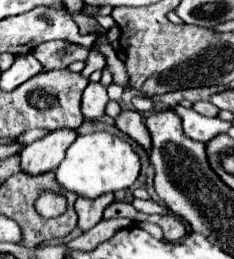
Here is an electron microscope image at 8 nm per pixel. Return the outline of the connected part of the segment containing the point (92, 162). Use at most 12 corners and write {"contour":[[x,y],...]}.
{"contour":[[79,135],[55,169],[77,197],[129,189],[141,171],[131,145]]}

